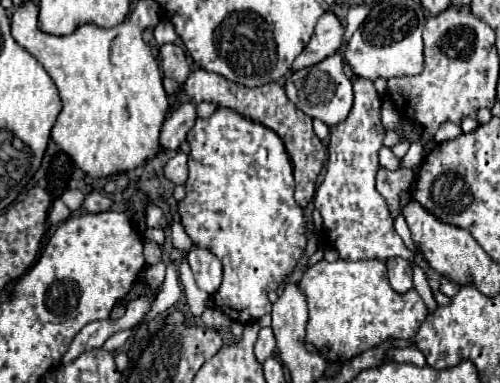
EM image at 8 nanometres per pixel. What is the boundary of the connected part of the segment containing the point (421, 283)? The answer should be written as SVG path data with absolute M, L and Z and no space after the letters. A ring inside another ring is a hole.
M412 262L412 266L414 266L414 288L416 288L416 292L422 296L422 300L426 302L426 306L428 306L428 310L432 312L434 308L436 308L436 300L434 300L434 296L432 296L432 292L430 292L430 286L428 286L428 280L426 280L426 276L424 276L424 272Z

